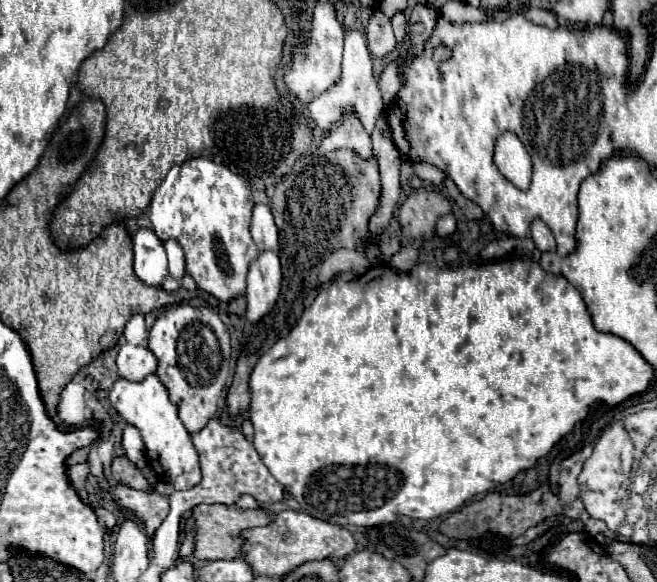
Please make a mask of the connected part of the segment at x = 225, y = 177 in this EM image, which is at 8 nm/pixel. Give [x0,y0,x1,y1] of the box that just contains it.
[150,158,258,302]

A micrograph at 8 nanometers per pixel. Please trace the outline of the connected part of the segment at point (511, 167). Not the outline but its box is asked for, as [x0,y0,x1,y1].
[494,132,532,188]

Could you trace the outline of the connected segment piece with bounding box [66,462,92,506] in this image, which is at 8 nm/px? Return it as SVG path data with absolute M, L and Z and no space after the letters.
M82 462L82 464L78 464L78 466L72 466L72 468L66 470L66 478L68 478L68 482L72 484L72 488L76 490L76 494L80 496L80 500L82 500L84 504L92 506L90 500L88 500L88 494L86 494L86 490L84 490L84 478L86 478L86 474L88 474L88 464L86 464L86 462Z

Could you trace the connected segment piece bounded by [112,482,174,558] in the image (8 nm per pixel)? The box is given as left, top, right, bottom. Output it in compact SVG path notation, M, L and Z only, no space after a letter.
M116 482L112 488L112 500L124 512L124 516L134 514L144 528L148 538L148 556L152 558L152 540L154 532L160 528L162 520L170 512L170 496L174 494L174 486L170 482L152 484L154 490L136 490L124 482Z

